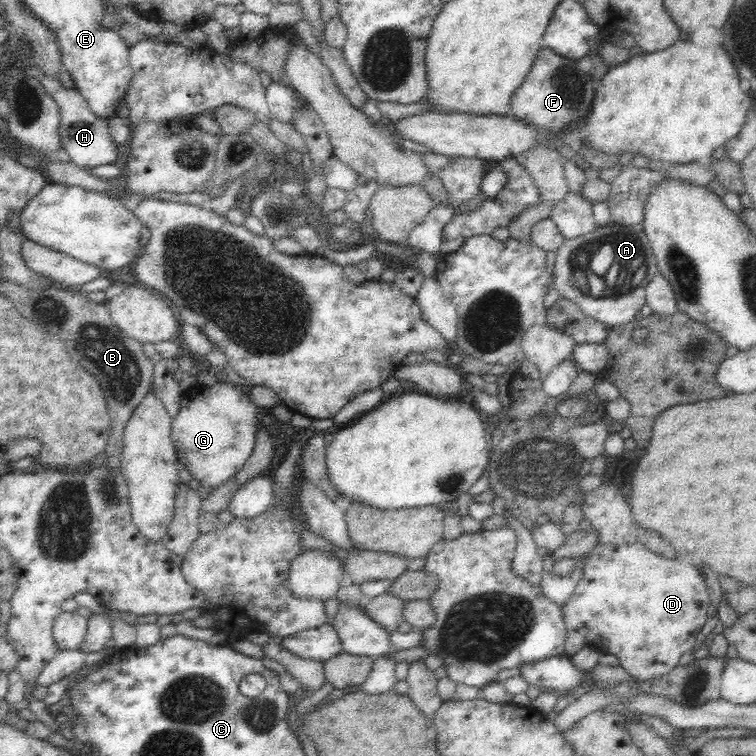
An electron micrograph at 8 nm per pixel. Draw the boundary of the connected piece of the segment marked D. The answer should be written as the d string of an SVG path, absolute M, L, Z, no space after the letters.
M598 545L584 566L583 578L579 581L574 596L568 606L561 608L564 623L568 629L565 654L571 657L584 646L594 646L600 652L614 654L620 667L641 683L668 674L680 665L680 659L686 652L691 652L696 637L706 623L709 601L705 580L697 564L692 560L668 560L650 552L642 545Z

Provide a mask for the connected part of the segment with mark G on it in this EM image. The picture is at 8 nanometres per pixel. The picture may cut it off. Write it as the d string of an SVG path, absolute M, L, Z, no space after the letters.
M233 383L202 386L200 398L197 392L180 399L179 411L171 422L171 438L181 468L189 470L200 486L214 490L242 470L252 454L259 427L257 406L245 387Z

